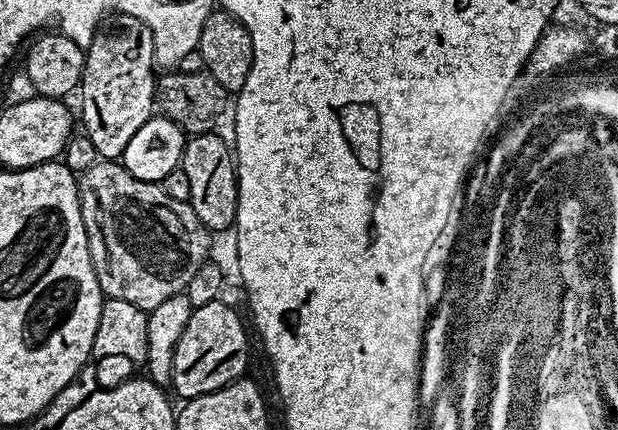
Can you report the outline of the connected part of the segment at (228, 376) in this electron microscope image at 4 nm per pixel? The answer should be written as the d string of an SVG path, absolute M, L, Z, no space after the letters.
M217 300L193 309L190 324L186 324L186 329L182 332L182 340L178 340L178 348L174 348L174 368L170 386L181 394L181 399L187 400L209 394L232 382L237 382L239 378L243 378L249 373L248 334L244 331L244 322L238 315L240 314L235 309L227 307L226 304Z

